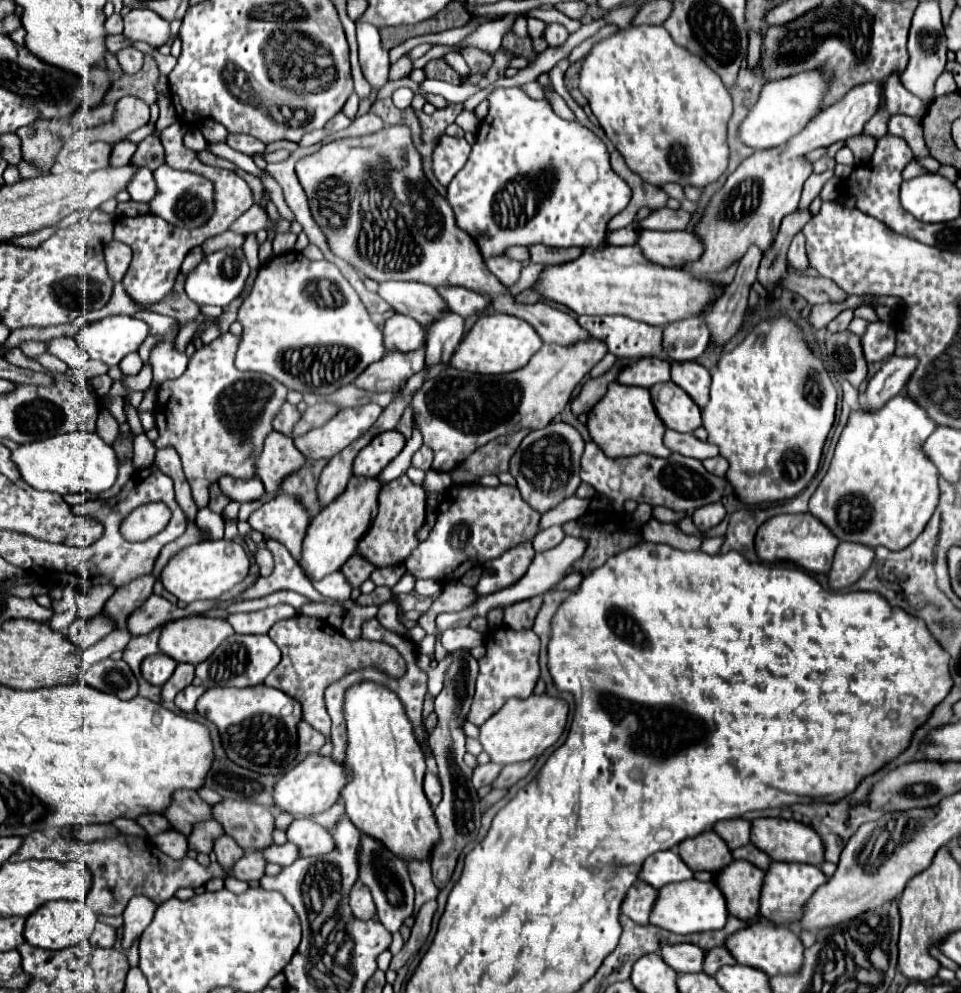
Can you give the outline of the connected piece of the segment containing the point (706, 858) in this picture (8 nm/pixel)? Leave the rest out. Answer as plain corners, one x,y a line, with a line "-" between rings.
705,831
697,837
685,839
679,845
679,857
685,861
689,869
711,873
727,867
733,861
729,847
713,831

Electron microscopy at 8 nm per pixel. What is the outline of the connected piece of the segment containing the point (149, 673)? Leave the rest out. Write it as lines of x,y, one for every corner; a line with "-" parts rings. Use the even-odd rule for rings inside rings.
155,653
155,657
145,657
141,665
141,673
151,685
163,685
173,675
175,667
177,661
171,661
171,657
163,653

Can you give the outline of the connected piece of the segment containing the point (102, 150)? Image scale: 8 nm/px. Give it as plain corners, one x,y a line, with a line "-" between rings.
91,143
75,153
69,155
69,165
73,171
79,173
89,173
95,169
103,169
109,165
111,159
111,145
107,143

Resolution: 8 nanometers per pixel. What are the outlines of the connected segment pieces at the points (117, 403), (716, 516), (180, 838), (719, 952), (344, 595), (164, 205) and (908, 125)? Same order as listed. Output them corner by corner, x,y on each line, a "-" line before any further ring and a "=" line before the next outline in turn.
121,397
111,399
111,401
109,401
109,405
107,405
107,409
109,409
109,413
117,419
117,423
119,423
119,425
127,421
127,419
125,419
125,413
123,413
123,399
121,399
=
721,503
715,505
703,505
703,509
697,509
693,513
693,523
697,525
699,531
709,531
711,527
719,525
725,519
725,507
=
169,829
165,833
159,833
155,837
151,837
151,841
169,857
173,859
181,859
183,855
187,855
189,845
187,845
187,837
175,829
=
715,947
711,951
705,953
705,963
703,963
703,971
707,975
715,975
723,965
735,965
733,955
725,949
725,947
=
341,571
331,573
329,577
323,577
323,581
311,581
311,585
325,597
333,597
339,601
349,599
351,595
351,585
347,583
345,575
=
161,165
159,169
155,169
155,181
159,185
159,195
149,203
151,205
151,213
163,217
165,221
177,225
177,227
201,227
203,223
209,221
209,217
215,211
215,191
213,191
213,183
205,177
199,177
197,173
191,171
179,171
179,169
171,169
169,165
=
895,115
889,121
889,133
905,139
907,145
911,147
915,159
929,157
927,147
921,147
921,121
919,119
913,119
907,115

